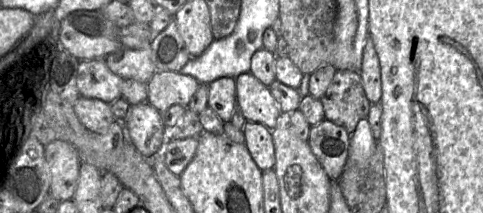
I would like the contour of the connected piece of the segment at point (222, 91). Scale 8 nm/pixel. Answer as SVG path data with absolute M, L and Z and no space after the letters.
M220 77L210 84L208 106L222 122L230 122L236 100L236 80L232 77Z

